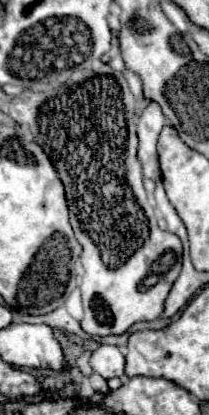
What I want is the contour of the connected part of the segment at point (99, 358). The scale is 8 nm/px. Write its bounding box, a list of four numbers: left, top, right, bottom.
[90,346,126,380]

